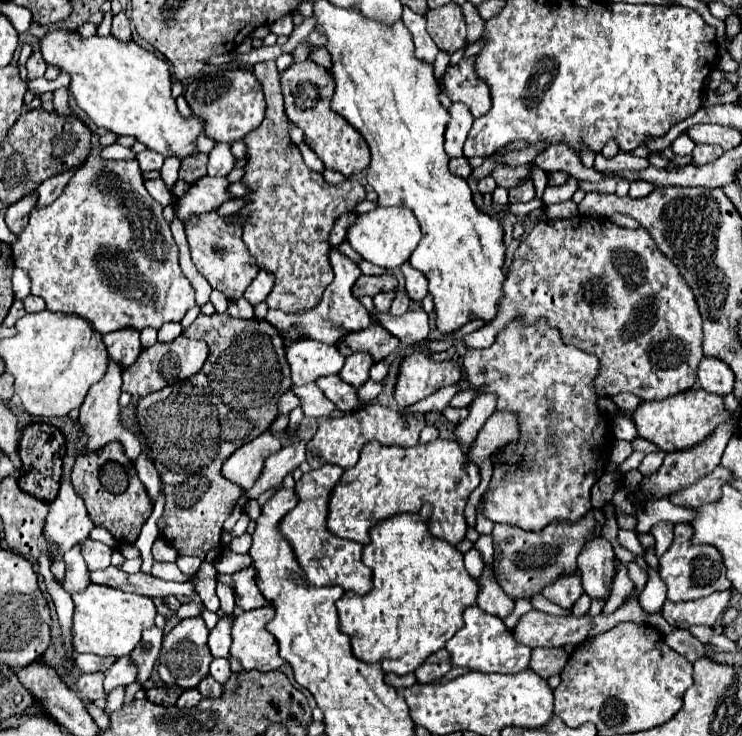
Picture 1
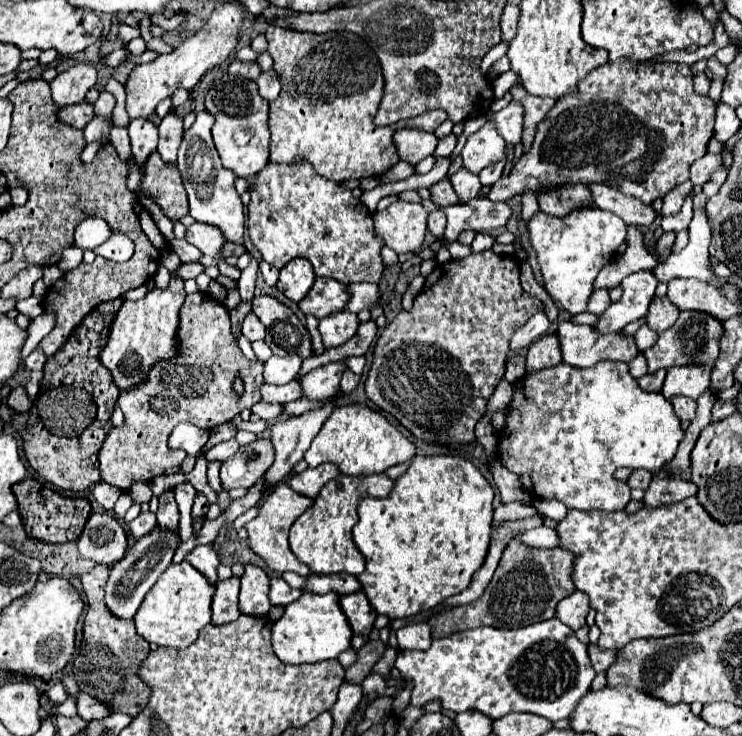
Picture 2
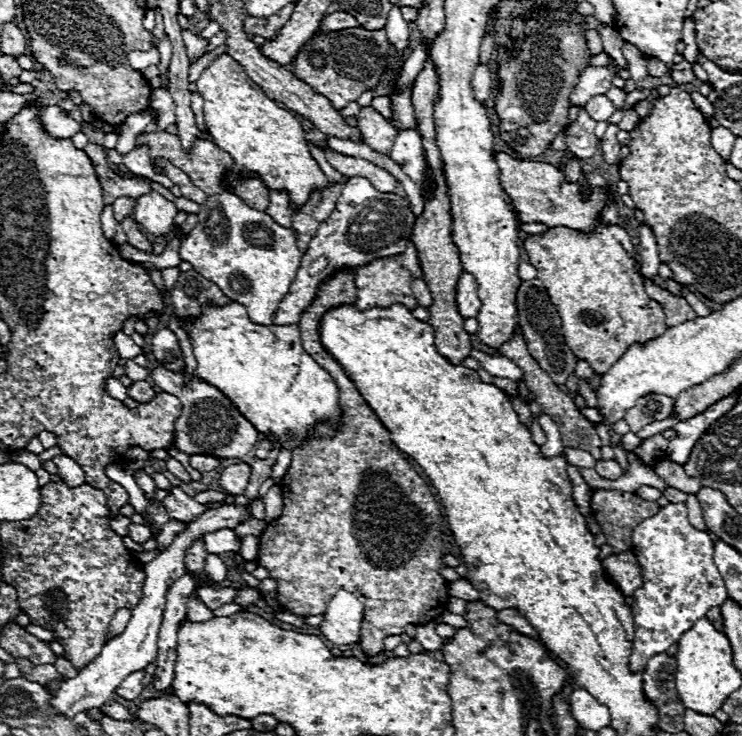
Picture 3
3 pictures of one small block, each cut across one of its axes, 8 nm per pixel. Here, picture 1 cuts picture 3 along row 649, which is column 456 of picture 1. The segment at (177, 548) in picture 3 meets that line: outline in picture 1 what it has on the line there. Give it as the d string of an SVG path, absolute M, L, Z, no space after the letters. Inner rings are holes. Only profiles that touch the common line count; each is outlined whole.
M454 102L448 112L452 118L446 128L446 152L450 154L450 158L458 158L458 156L462 156L462 146L468 138L468 130L470 130L474 118L466 110L466 106L460 102Z

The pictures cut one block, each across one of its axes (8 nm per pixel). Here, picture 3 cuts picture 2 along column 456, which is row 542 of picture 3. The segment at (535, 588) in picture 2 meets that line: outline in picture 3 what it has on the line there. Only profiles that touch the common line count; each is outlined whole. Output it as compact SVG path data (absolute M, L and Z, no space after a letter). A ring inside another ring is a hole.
M592 490L590 508L614 554L620 554L632 548L632 530L642 520L654 516L660 506L632 492Z

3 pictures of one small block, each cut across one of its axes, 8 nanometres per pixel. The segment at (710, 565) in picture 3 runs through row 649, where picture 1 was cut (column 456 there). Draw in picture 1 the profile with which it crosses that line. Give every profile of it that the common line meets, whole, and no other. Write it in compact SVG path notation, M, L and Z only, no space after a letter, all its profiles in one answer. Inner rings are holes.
M468 606L464 612L464 628L458 630L448 642L446 650L450 654L452 668L464 668L474 672L500 672L514 674L528 670L528 658L532 656L532 648L516 642L514 634L504 626L498 616L492 616L478 606Z

